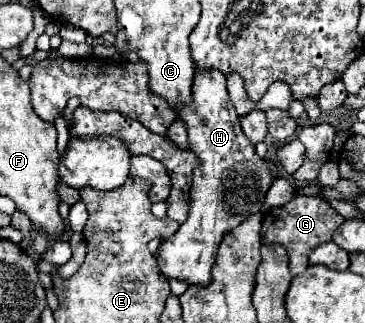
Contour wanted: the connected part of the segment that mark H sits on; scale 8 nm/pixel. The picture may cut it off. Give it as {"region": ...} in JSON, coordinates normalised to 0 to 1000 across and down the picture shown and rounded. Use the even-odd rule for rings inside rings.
{"region":[[[537,214],[526,307],[488,331],[488,362],[510,381],[521,467],[542,486],[542,517],[521,585],[515,678],[438,759],[427,802],[449,858],[482,858],[521,882],[570,882],[603,740],[614,740],[619,715],[718,653],[723,604],[751,554],[734,505],[701,480],[696,449],[658,399],[647,337],[619,282],[619,238],[603,220]]]}

